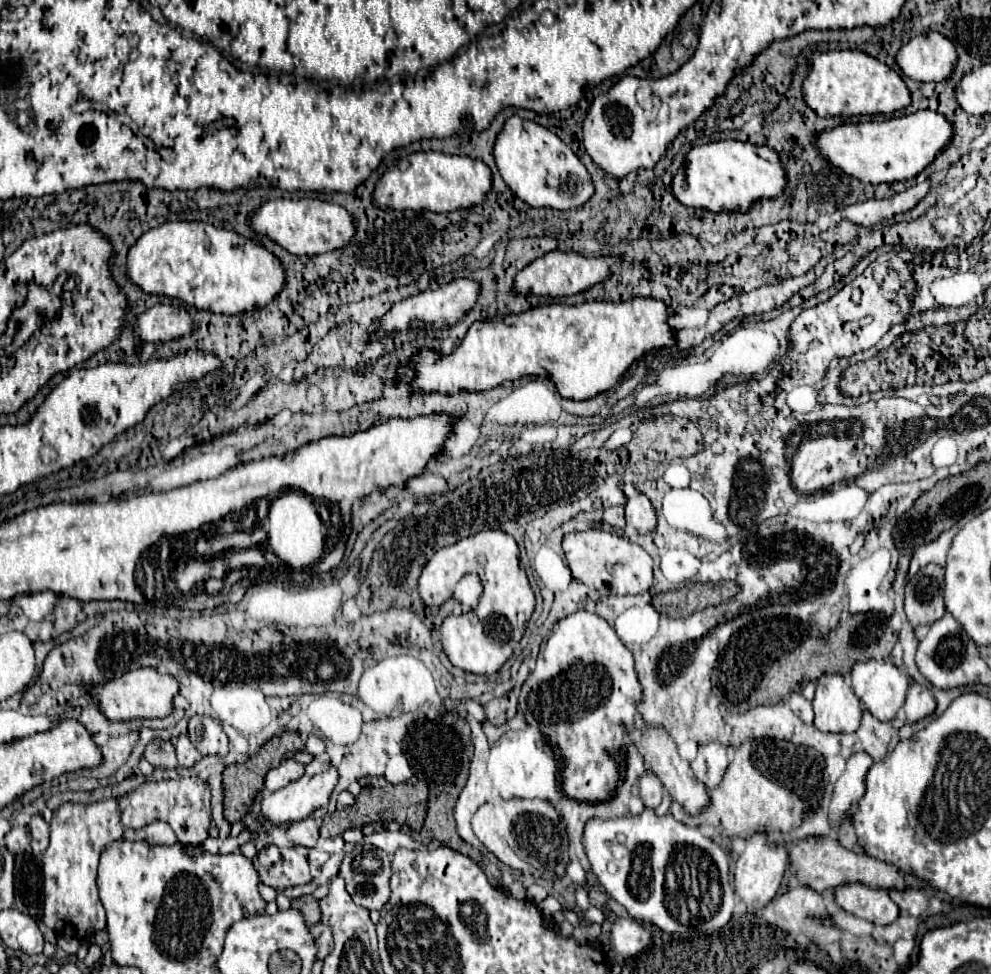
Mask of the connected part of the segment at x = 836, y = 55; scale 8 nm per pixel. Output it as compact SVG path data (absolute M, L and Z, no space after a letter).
M831 50L813 52L807 58L809 72L803 80L803 100L819 116L859 116L859 114L891 114L911 104L903 78L865 52Z

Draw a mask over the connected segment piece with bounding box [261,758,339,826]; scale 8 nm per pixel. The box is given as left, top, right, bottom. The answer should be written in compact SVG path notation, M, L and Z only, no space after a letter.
M313 758L309 764L305 764L305 772L299 780L291 782L289 786L285 786L277 792L271 792L269 796L263 798L261 812L275 826L279 826L283 822L299 822L305 816L309 816L313 810L317 810L321 806L327 806L327 800L329 800L335 784L337 784L337 780L339 780L339 774L337 774L337 770L333 768L331 762L323 762L323 760Z

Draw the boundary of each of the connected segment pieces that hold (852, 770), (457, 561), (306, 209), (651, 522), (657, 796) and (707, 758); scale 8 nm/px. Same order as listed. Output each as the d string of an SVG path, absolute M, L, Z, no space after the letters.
M859 752L847 760L847 768L839 776L833 790L833 800L829 804L829 824L833 832L839 826L843 814L849 812L851 802L859 800L865 794L865 776L871 766L873 760L865 752Z
M479 532L451 548L441 548L431 556L419 578L421 600L431 606L447 602L459 578L467 574L479 576L483 594L473 614L447 617L441 628L441 644L453 666L465 672L491 676L511 658L513 648L519 644L534 612L536 598L527 574L521 570L515 540L505 532Z
M313 198L269 200L249 216L249 222L255 234L267 236L269 240L283 246L287 252L295 256L317 256L317 254L325 254L329 250L341 248L343 244L347 244L347 240L351 240L351 232L355 232L351 216L347 214L345 208L317 198L315 200Z
M641 492L627 500L627 504L625 504L625 518L627 518L627 524L635 526L637 532L641 532L641 534L651 532L657 526L655 508L651 506L649 498L645 494L641 494Z
M645 772L639 778L639 792L641 792L641 800L647 808L657 808L661 804L661 796L663 796L663 784L659 782L659 778L653 772Z
M719 742L701 744L697 758L691 762L697 780L701 780L707 788L715 788L721 782L727 766L729 766L727 748Z

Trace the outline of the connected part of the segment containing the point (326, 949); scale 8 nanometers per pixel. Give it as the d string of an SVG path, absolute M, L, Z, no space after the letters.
M315 924L311 926L311 934L317 938L317 944L319 944L319 952L317 952L317 958L327 958L331 954L331 948L333 948L333 932L329 926L325 924Z

